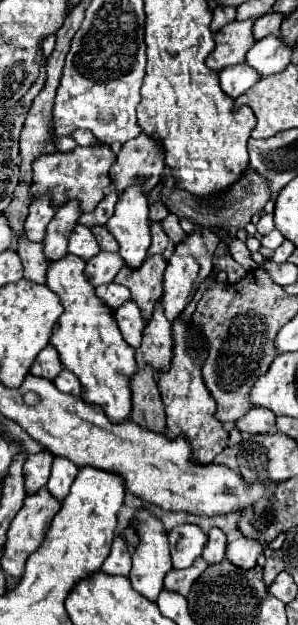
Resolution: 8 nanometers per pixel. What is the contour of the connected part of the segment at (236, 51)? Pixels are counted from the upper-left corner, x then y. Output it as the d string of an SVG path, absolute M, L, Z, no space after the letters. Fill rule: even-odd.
M254 18L248 20L234 20L226 24L222 30L214 34L216 48L214 52L206 58L206 64L212 70L222 70L232 64L244 62L248 50L256 44L254 38Z

